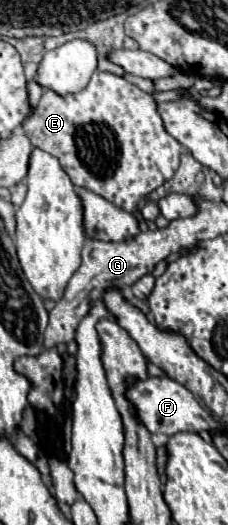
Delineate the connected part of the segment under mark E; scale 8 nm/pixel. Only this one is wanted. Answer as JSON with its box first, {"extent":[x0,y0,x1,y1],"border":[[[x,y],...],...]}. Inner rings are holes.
{"extent":[23,71,183,213],"border":[[[95,71],[89,85],[79,93],[69,93],[63,97],[51,89],[45,89],[33,117],[25,119],[23,129],[35,147],[59,159],[75,187],[85,187],[129,213],[135,211],[151,191],[173,177],[183,149],[181,143],[165,131],[153,95],[141,91],[123,77],[103,71]]]}

